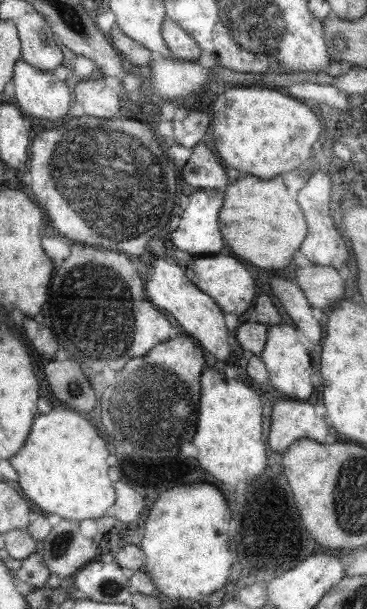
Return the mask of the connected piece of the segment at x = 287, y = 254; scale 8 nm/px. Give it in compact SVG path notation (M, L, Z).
M246 176L234 184L229 184L224 189L224 210L220 210L220 230L224 230L224 238L228 238L228 246L234 248L234 254L248 260L252 266L270 270L270 268L286 268L292 260L292 254L300 248L308 230L306 230L306 222L302 216L302 208L298 206L298 202L294 202L288 194L288 188L284 186L282 176L280 178L271 178L264 180L256 178L256 176Z

